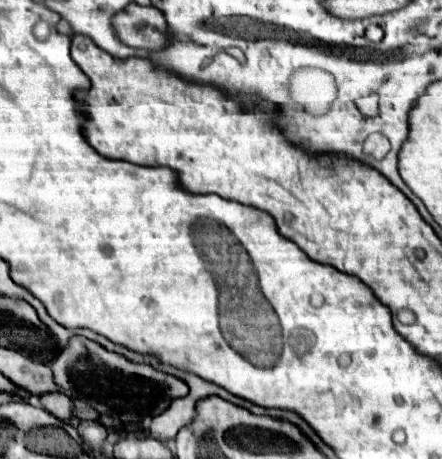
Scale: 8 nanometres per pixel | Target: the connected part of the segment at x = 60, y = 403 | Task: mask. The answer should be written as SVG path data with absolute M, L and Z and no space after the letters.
M50 392L50 394L42 394L42 396L32 396L32 400L40 402L50 414L54 414L62 420L76 418L74 416L74 402L64 392Z

